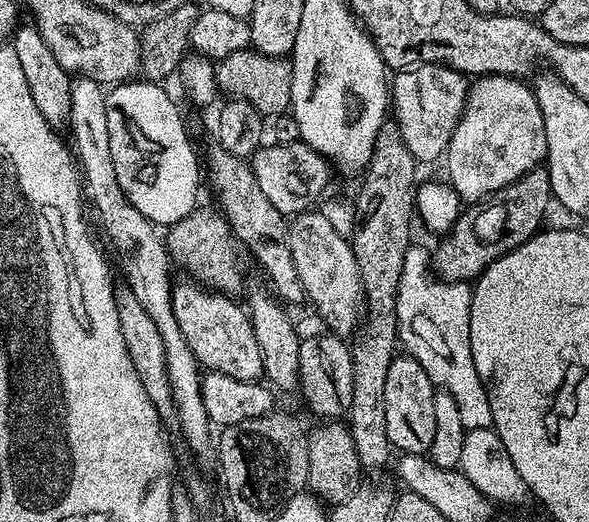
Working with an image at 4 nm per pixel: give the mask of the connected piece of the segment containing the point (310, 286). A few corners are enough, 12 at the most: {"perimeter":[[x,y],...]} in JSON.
{"perimeter":[[319,210],[288,223],[326,331],[354,337],[365,297],[350,239]]}

